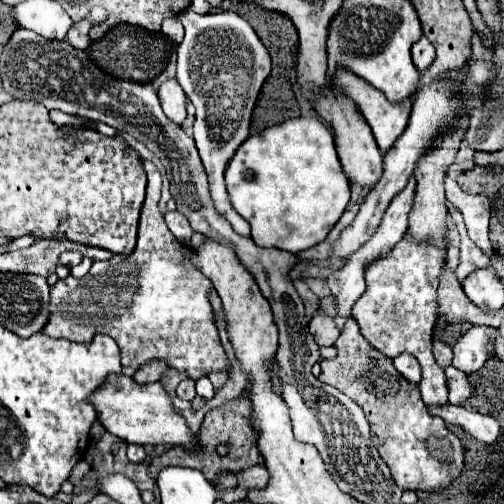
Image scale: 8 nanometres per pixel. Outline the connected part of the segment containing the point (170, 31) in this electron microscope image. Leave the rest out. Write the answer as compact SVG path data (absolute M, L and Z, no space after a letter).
M177 17L165 19L165 23L163 23L163 33L165 33L167 37L171 37L175 43L181 43L181 39L183 39L183 25L181 25L181 21L179 21Z

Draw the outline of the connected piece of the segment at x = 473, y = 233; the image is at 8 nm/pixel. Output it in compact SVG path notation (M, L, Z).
M447 177L447 181L445 181L445 191L447 191L447 201L461 211L473 243L485 255L491 257L493 247L491 247L489 237L487 237L487 233L489 233L489 213L491 213L489 197L487 195L469 195L469 193L461 191L457 181L451 179L451 177Z

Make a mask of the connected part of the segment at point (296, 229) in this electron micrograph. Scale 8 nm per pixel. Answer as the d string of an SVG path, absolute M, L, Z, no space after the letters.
M317 117L287 119L251 135L233 155L225 181L235 211L251 225L251 239L259 247L277 247L289 253L299 253L321 243L343 215L351 197L351 185L339 163L333 133Z

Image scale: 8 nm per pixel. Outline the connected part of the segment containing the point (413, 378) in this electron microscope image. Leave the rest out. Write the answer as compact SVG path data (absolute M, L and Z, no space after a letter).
M399 355L397 359L393 359L393 365L399 371L399 375L403 375L409 383L419 385L419 381L421 381L421 365L413 359L413 355Z

